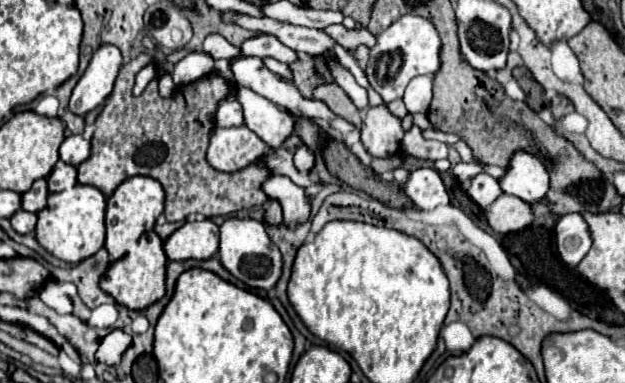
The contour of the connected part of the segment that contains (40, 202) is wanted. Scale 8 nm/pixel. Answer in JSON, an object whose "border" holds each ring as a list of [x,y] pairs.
{"border":[[[39,179],[27,193],[21,195],[21,207],[29,213],[39,213],[41,209],[47,207],[47,197],[49,197],[47,181]]]}

